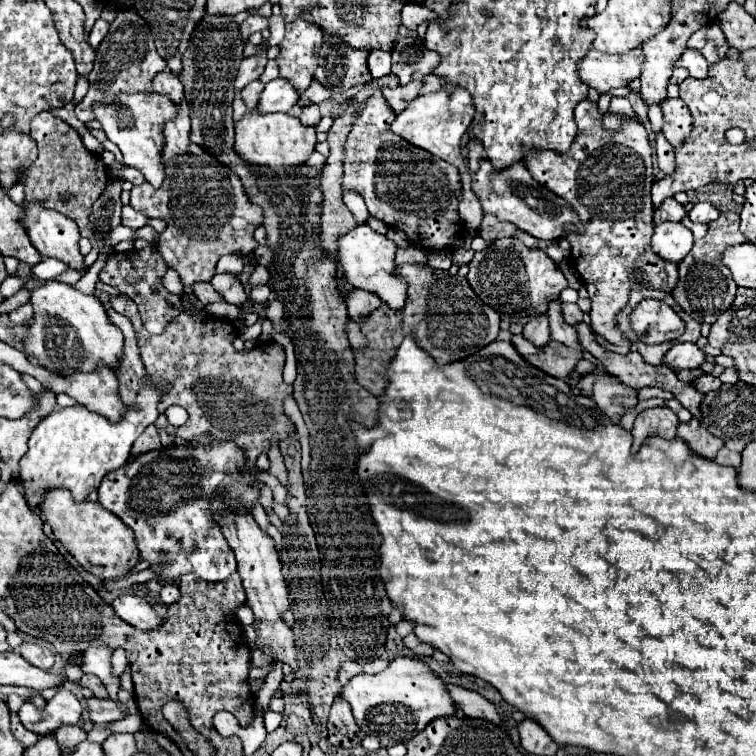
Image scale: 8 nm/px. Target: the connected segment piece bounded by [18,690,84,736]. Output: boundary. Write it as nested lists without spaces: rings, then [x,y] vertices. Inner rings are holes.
[[[60,690],[42,710],[34,708],[34,704],[24,704],[18,714],[26,730],[46,736],[46,732],[56,732],[62,724],[78,724],[82,712],[84,708],[72,692]]]

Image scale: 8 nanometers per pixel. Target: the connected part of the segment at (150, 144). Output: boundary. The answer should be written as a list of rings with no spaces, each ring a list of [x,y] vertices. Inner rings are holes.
[[[144,92],[120,94],[118,104],[94,106],[94,114],[102,124],[106,138],[120,148],[124,156],[124,164],[138,168],[154,188],[160,188],[162,180],[166,178],[164,164],[162,164],[162,148],[164,148],[162,124],[166,124],[166,120],[174,116],[174,108],[176,106],[170,102],[168,96],[154,94],[154,92],[152,94],[144,94]]]

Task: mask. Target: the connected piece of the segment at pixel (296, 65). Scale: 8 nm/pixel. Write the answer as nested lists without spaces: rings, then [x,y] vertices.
[[[304,18],[286,24],[286,36],[280,44],[280,54],[276,58],[280,68],[280,78],[294,84],[298,94],[302,94],[318,66],[318,54],[324,44],[322,30]]]

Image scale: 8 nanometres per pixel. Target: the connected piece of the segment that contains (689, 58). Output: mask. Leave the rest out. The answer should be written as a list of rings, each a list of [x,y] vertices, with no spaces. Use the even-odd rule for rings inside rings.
[[[686,50],[686,52],[674,62],[674,66],[676,66],[676,68],[686,68],[692,78],[704,78],[706,72],[708,72],[708,62],[706,62],[706,58],[704,58],[700,52],[694,52],[694,50]]]

